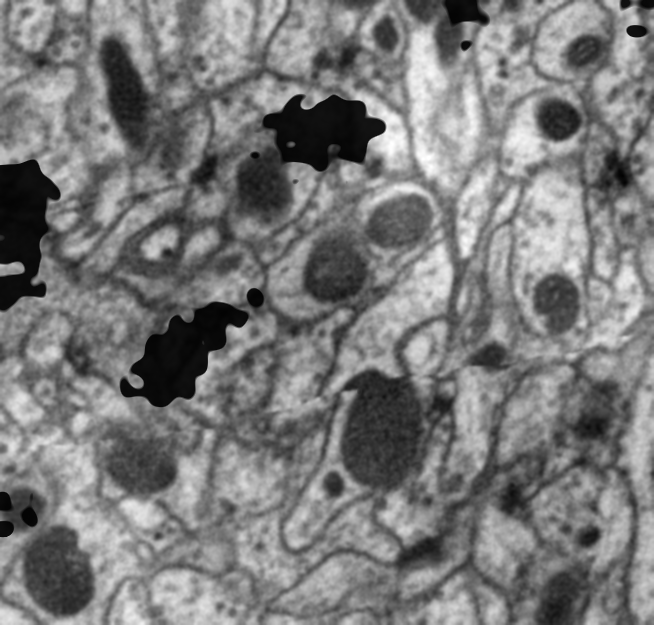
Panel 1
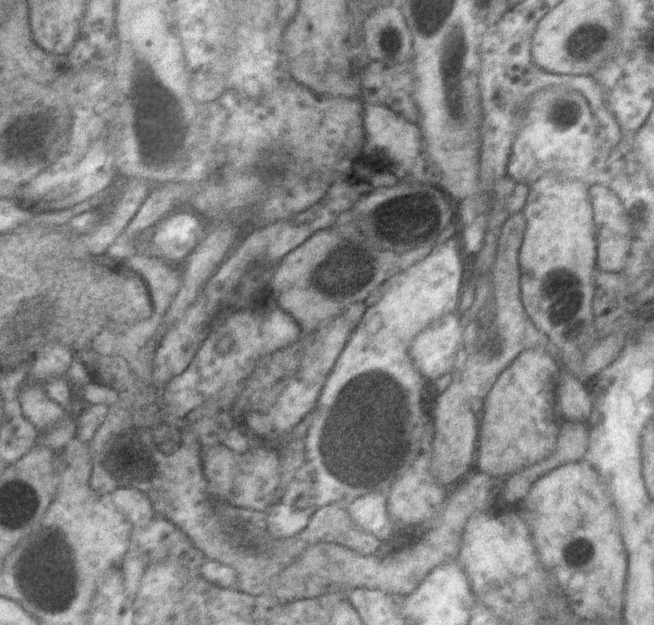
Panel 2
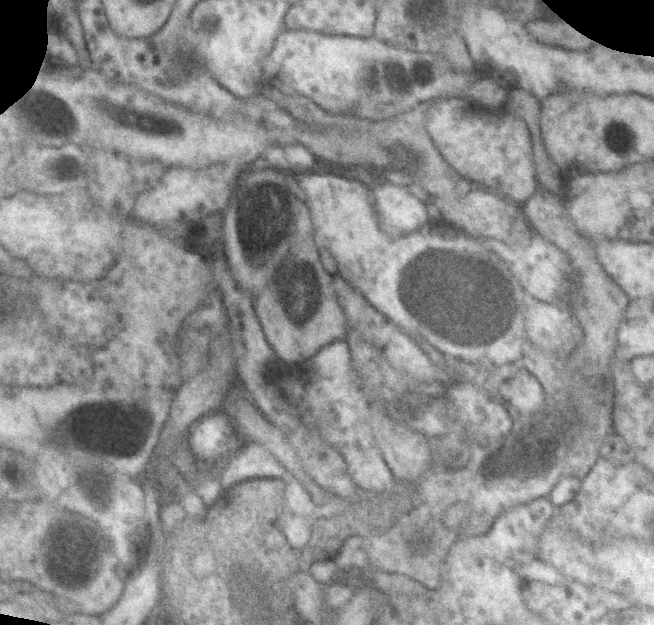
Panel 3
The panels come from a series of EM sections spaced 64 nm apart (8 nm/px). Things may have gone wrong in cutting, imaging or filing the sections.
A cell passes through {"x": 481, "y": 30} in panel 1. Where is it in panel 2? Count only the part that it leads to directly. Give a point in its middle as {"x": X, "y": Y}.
{"x": 510, "y": 82}

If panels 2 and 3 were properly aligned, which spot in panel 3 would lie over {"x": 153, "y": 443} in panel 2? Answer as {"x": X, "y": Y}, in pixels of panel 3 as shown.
{"x": 410, "y": 512}

